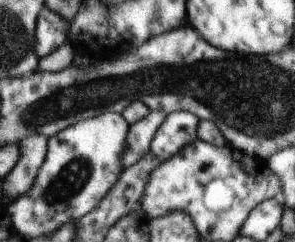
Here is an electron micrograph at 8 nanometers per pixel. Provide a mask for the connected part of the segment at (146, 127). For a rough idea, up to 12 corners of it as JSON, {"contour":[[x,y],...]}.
{"contour":[[154,110],[130,125],[122,166],[132,166],[149,151],[168,113]]}

